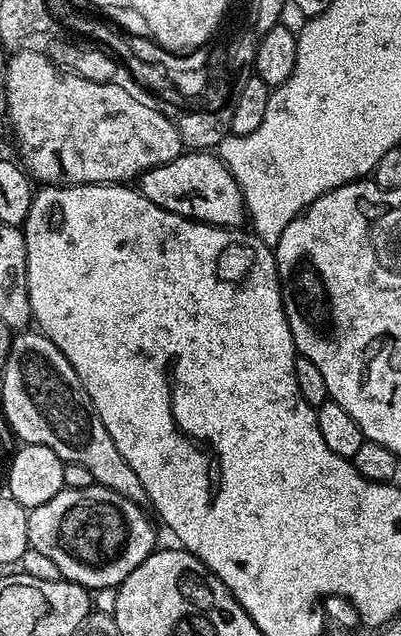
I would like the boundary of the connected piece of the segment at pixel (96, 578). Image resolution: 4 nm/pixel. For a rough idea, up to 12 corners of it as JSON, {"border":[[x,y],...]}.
{"border":[[105,486],[28,511],[65,582],[115,588],[157,549],[145,507]]}

